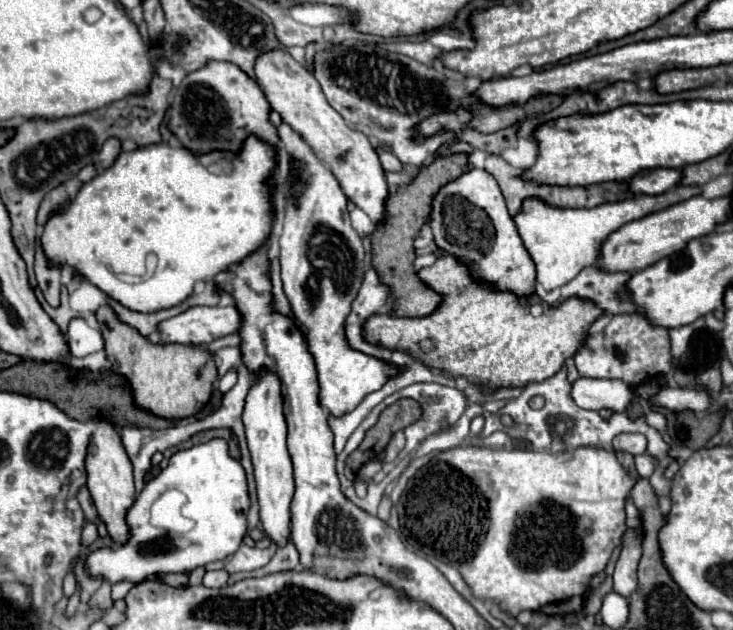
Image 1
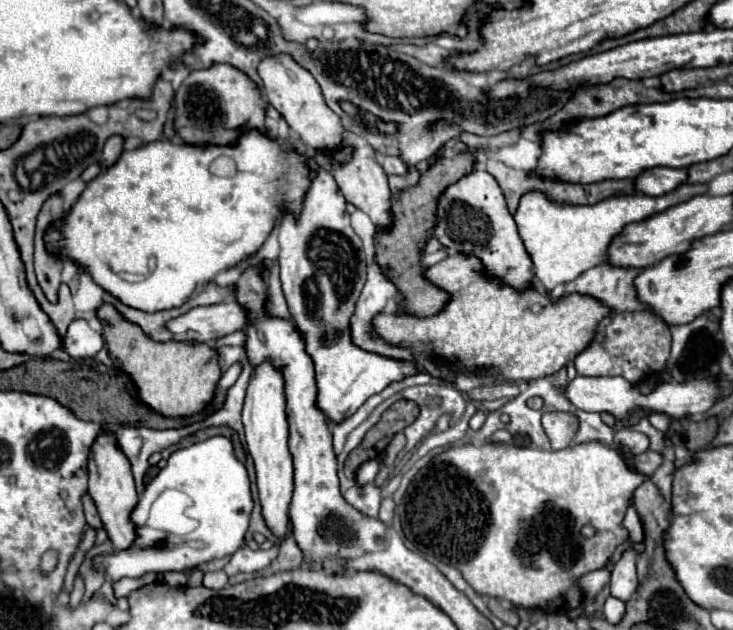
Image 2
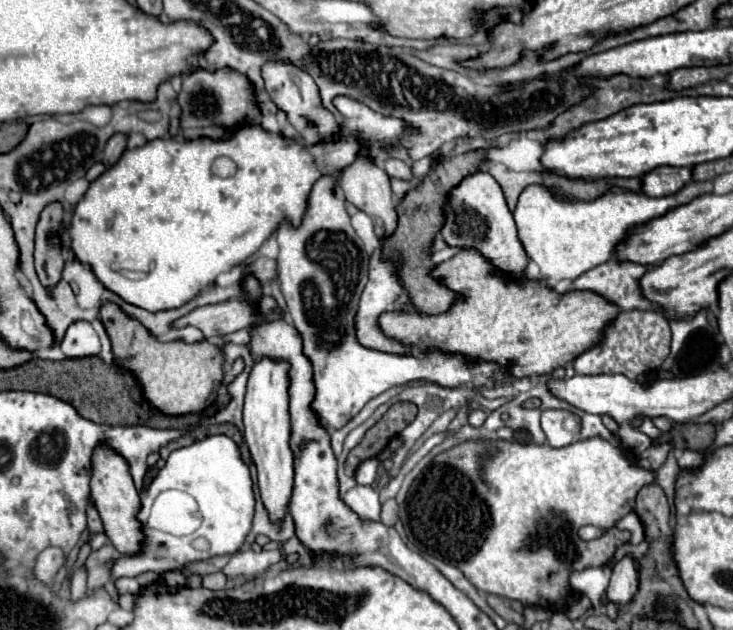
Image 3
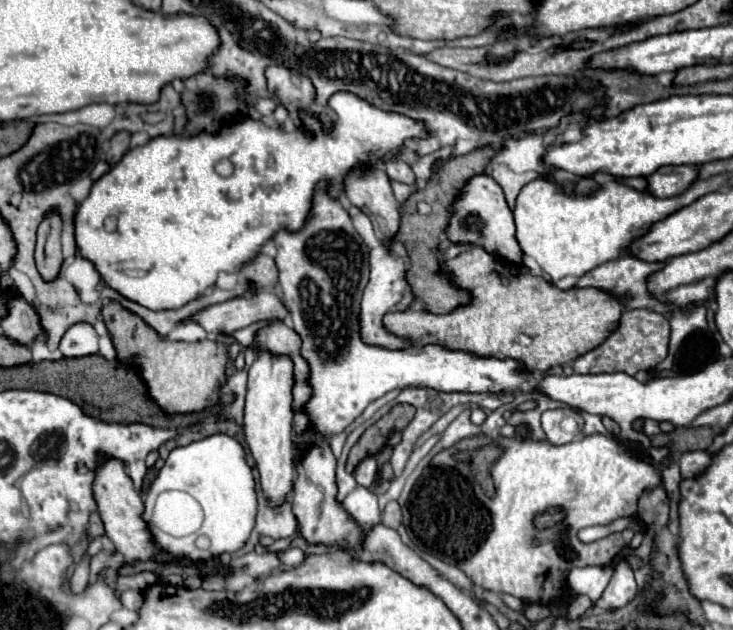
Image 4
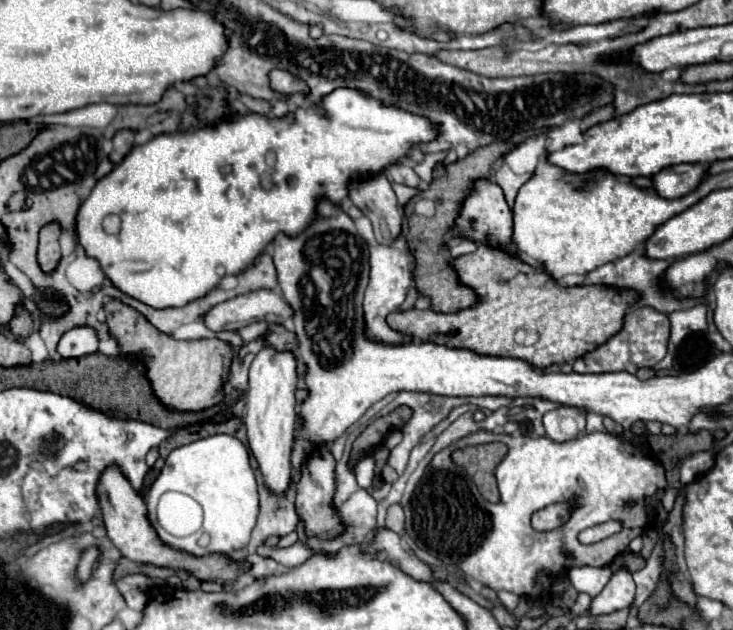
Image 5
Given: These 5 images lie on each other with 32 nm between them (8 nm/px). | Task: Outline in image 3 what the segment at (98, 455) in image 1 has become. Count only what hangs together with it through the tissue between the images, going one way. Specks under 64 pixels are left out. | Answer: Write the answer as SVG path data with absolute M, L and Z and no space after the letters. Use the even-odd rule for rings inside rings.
M96 448L92 458L92 500L96 510L100 512L100 518L104 522L106 536L114 544L114 548L124 556L136 556L142 552L144 544L144 532L142 522L138 522L138 510L140 510L140 496L134 488L132 476L128 472L128 464L124 458L114 454L108 448Z

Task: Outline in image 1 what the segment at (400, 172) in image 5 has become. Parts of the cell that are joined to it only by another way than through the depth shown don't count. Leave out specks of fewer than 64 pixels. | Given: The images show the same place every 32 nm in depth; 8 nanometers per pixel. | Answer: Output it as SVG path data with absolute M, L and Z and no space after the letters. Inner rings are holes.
M378 152L380 154L380 162L382 162L382 168L386 172L400 172L402 170L402 162L394 156L394 154L388 154L388 152Z

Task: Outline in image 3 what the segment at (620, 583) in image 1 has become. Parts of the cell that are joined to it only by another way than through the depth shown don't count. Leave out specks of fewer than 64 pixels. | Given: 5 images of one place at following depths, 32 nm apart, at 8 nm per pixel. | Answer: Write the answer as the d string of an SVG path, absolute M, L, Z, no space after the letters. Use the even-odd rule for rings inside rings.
M624 556L614 566L610 586L606 588L606 602L624 606L634 598L636 592L638 592L638 578L636 578L634 562L632 562L632 556Z

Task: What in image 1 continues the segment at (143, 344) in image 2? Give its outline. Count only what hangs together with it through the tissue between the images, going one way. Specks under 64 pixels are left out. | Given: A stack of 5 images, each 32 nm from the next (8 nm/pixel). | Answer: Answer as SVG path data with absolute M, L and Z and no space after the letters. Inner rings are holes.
M108 304L96 310L96 318L100 322L106 356L112 362L112 370L132 382L134 400L140 408L168 420L188 418L204 408L212 394L212 384L218 378L214 356L206 346L154 344L148 338L142 338L142 334L138 334L132 326L126 326Z

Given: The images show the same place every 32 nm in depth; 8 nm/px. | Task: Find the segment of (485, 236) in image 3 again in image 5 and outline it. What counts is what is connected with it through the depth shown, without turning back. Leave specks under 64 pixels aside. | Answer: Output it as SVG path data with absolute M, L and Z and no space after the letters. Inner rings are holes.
M476 180L472 194L464 200L460 216L454 222L454 236L466 236L474 242L500 242L500 246L508 254L516 254L516 248L512 244L512 212L510 206L504 200L502 188L492 180Z

